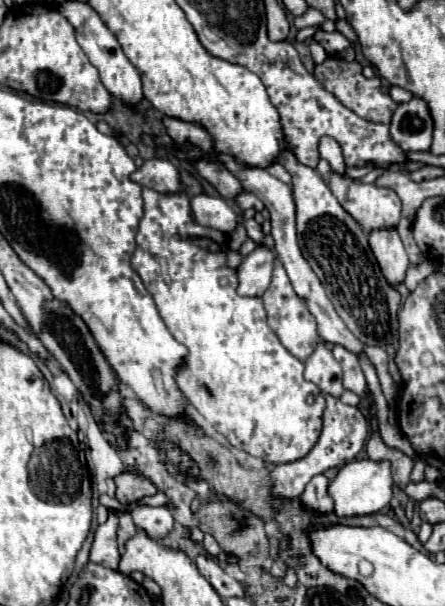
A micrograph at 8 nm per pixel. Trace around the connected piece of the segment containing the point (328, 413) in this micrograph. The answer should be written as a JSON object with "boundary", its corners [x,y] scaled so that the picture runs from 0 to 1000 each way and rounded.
{"boundary":[[[739,650],[730,652],[730,658],[735,658],[735,672],[726,682],[726,711],[721,711],[721,721],[708,731],[708,738],[681,757],[613,771],[609,790],[613,790],[622,817],[636,817],[645,823],[672,820],[681,814],[685,800],[699,794],[699,787],[730,781],[744,771],[762,771],[780,761],[793,761],[802,754],[802,748],[816,741],[820,728],[829,724],[829,695],[802,672],[775,668],[757,655],[744,655]]]}

